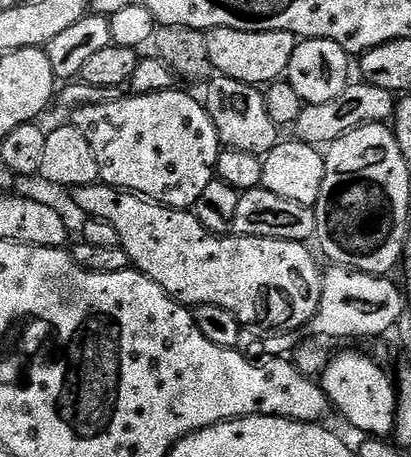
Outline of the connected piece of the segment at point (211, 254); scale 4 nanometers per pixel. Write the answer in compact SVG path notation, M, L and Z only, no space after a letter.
M101 182L75 188L72 196L83 217L103 220L115 228L131 265L180 304L220 306L244 326L259 324L266 328L262 330L305 329L320 306L324 272L318 269L319 257L314 257L306 244L233 234L217 236L200 226L193 211L168 208Z

